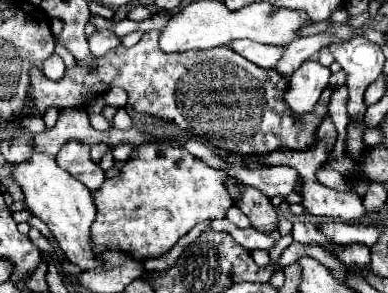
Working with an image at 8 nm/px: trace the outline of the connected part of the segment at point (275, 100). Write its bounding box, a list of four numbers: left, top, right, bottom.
[23,31,333,155]

